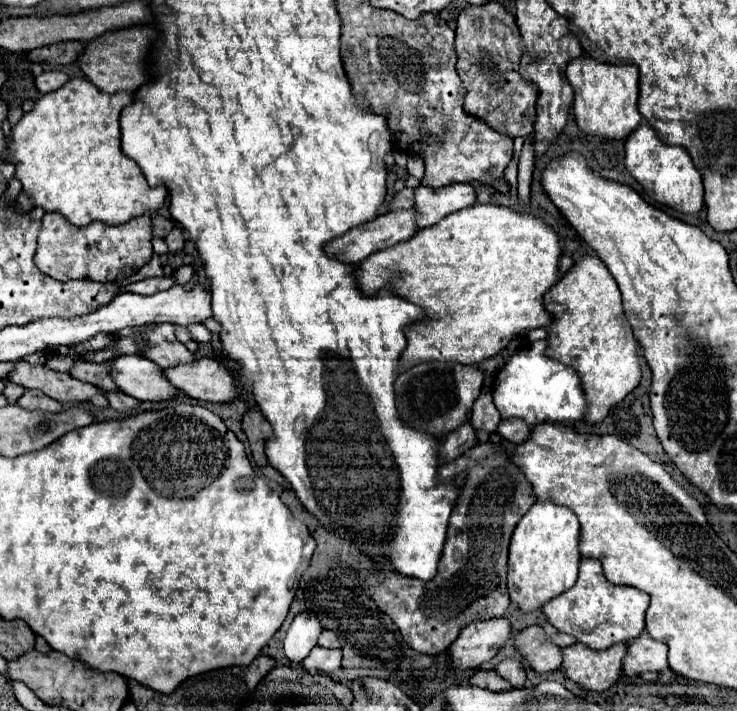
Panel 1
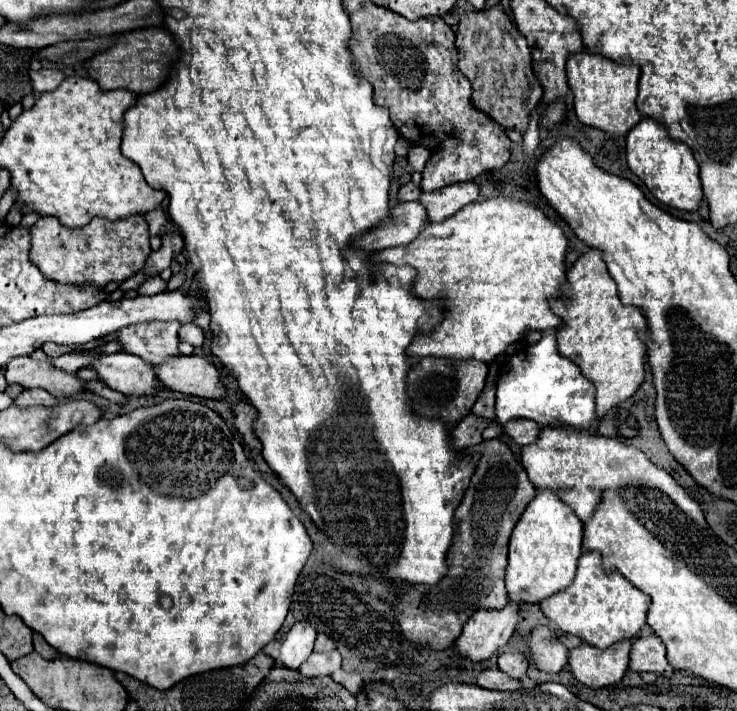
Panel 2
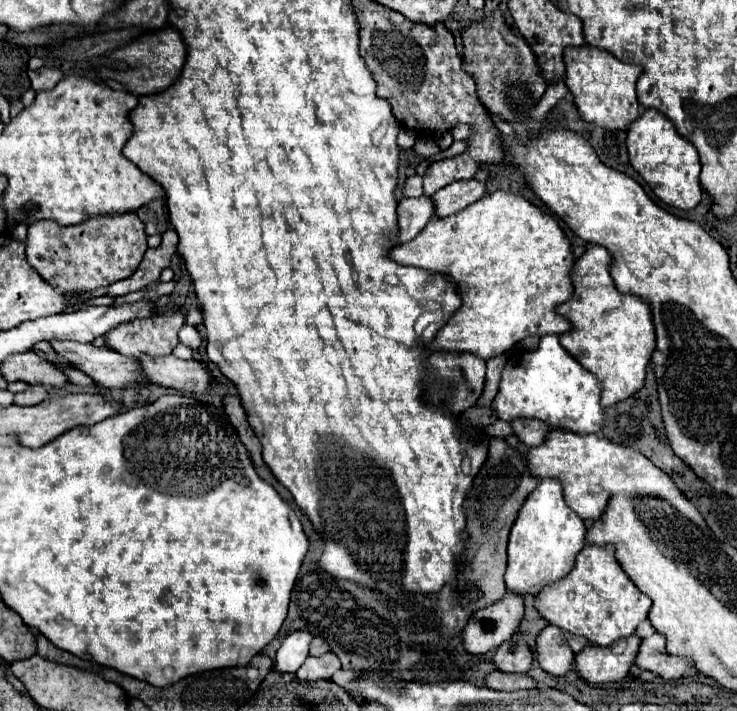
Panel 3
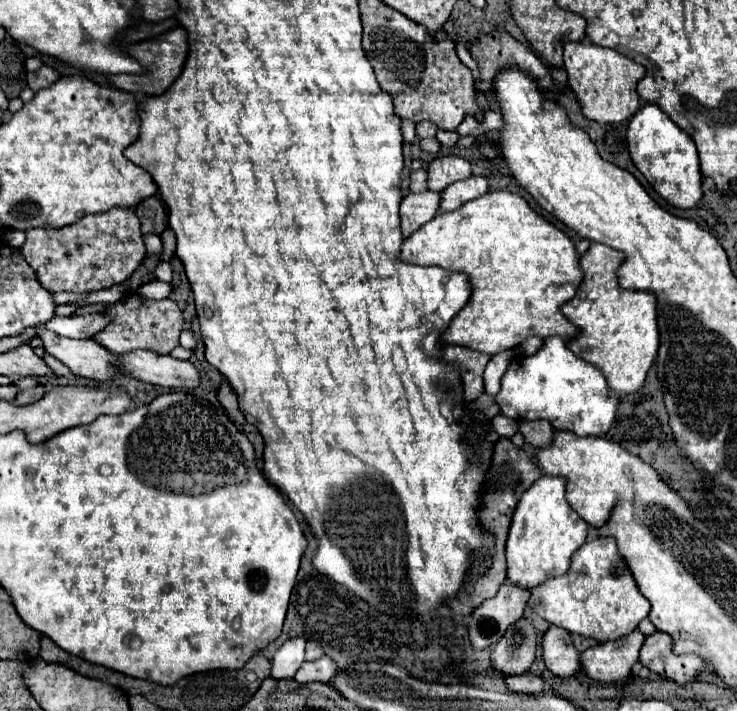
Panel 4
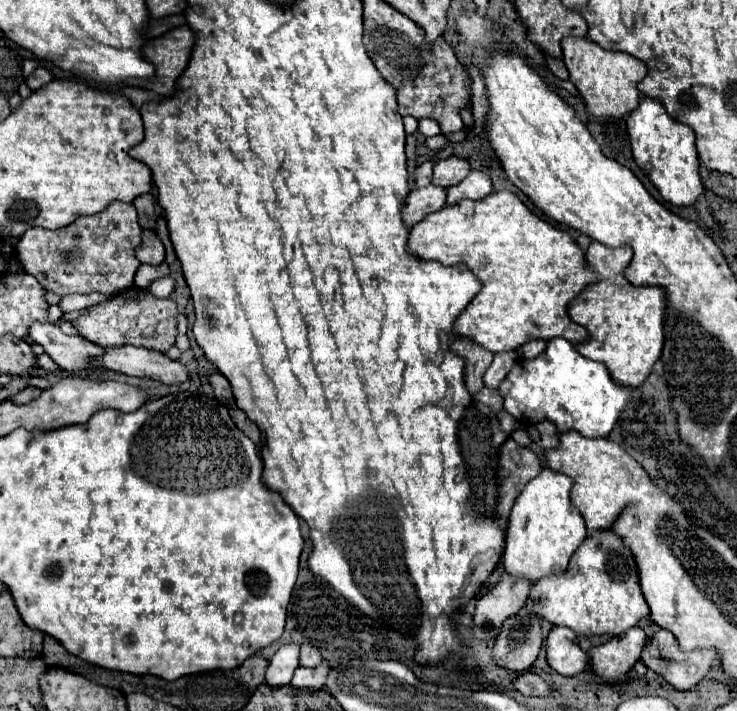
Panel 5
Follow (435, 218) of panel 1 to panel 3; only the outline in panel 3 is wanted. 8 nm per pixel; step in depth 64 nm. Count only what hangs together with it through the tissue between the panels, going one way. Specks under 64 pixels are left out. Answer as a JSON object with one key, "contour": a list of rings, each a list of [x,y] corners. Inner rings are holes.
{"contour":[[[462,180],[452,182],[438,190],[432,196],[432,202],[436,202],[436,216],[446,218],[450,214],[456,214],[458,210],[466,208],[474,200],[484,196],[484,184],[478,180]]]}

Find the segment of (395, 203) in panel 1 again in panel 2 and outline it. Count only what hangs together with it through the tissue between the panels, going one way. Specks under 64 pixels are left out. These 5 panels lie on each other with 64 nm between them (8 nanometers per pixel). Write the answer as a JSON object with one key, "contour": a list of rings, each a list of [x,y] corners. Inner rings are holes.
{"contour":[[[408,182],[408,184],[404,184],[404,186],[400,188],[400,192],[398,192],[398,202],[412,202],[412,200],[418,200],[418,196],[420,196],[420,186]]]}

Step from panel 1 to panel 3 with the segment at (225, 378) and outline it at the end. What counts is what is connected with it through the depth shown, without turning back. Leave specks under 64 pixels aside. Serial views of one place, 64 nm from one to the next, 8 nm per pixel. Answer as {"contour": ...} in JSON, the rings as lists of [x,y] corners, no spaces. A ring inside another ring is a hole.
{"contour":[[[162,356],[162,358],[140,358],[140,364],[144,368],[146,380],[152,384],[160,384],[164,388],[174,388],[182,392],[196,392],[196,394],[206,394],[210,386],[210,370],[190,358],[190,360],[180,360],[176,356]]]}

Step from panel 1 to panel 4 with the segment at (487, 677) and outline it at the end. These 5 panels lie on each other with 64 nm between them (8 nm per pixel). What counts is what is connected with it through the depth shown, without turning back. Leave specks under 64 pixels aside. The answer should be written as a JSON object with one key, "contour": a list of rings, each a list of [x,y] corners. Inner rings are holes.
{"contour":[[[520,674],[520,676],[506,676],[504,684],[512,692],[526,692],[526,694],[540,694],[542,692],[542,680],[532,674]]]}

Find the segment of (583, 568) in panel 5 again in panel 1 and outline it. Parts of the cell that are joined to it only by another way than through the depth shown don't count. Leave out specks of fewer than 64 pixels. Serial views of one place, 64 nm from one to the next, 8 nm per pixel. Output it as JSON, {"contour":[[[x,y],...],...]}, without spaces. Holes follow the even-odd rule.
{"contour":[[[582,558],[576,584],[564,594],[542,606],[548,622],[564,634],[574,636],[578,642],[592,650],[606,650],[616,642],[628,642],[644,632],[644,614],[650,596],[632,586],[610,584],[602,572],[600,560]]]}

